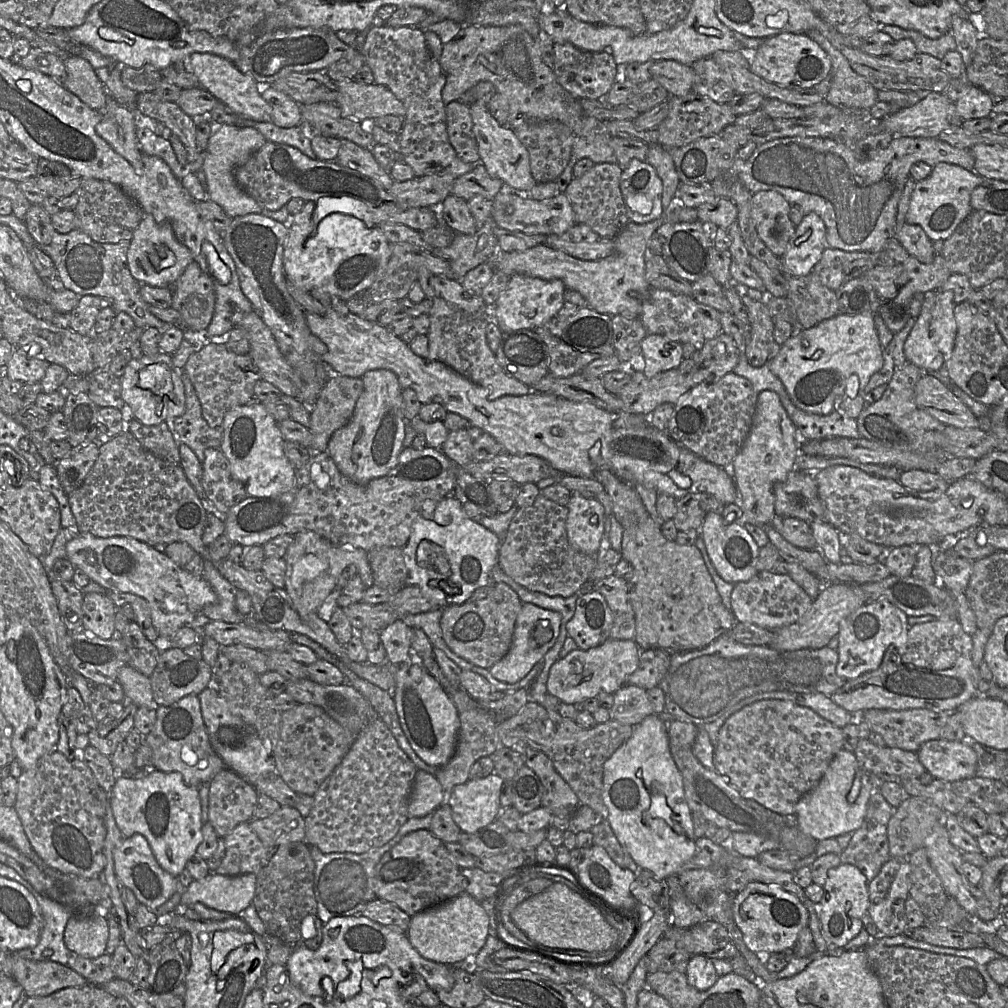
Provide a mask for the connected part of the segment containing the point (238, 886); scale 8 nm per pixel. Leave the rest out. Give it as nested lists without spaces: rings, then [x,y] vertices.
[[[210,873],[182,888],[179,904],[191,906],[199,902],[237,916],[252,904],[255,889],[256,874],[225,876]]]

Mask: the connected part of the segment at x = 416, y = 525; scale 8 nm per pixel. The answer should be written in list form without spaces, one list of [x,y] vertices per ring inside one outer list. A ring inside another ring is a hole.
[[[448,495],[436,503],[433,519],[419,516],[413,522],[411,534],[403,547],[404,562],[408,569],[407,585],[416,585],[439,608],[462,605],[470,601],[473,592],[490,582],[491,572],[498,564],[500,538],[491,530],[467,516],[461,503]],[[427,540],[441,546],[450,565],[446,579],[438,584],[436,578],[444,576],[433,569],[421,566],[416,560],[416,550],[421,541]]]

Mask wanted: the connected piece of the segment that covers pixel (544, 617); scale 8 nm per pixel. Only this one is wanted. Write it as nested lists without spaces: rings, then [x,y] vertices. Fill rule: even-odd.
[[[523,603],[522,609],[518,614],[513,640],[508,653],[489,670],[491,674],[498,680],[506,683],[516,683],[524,678],[534,667],[534,665],[543,660],[545,654],[556,643],[561,629],[562,616],[559,612],[538,607],[532,603]]]

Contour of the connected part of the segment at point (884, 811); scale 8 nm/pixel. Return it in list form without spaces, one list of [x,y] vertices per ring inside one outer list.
[[[873,788],[861,827],[852,832],[852,837],[848,846],[839,854],[841,863],[851,864],[857,867],[867,878],[868,882],[878,875],[882,866],[891,858],[889,853],[887,826],[893,811],[894,808],[887,803],[881,793]]]

